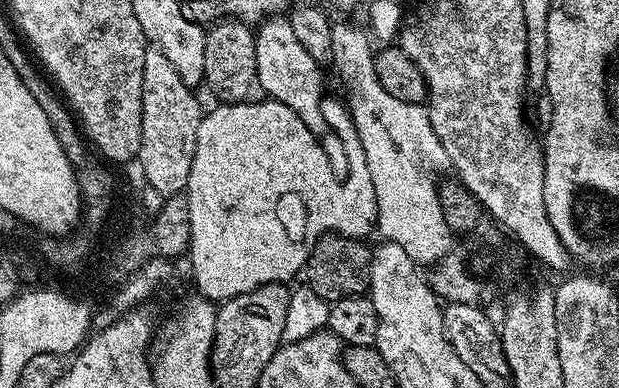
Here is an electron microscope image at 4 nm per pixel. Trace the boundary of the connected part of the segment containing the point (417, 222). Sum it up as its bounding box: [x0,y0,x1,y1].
[331,21,455,264]

